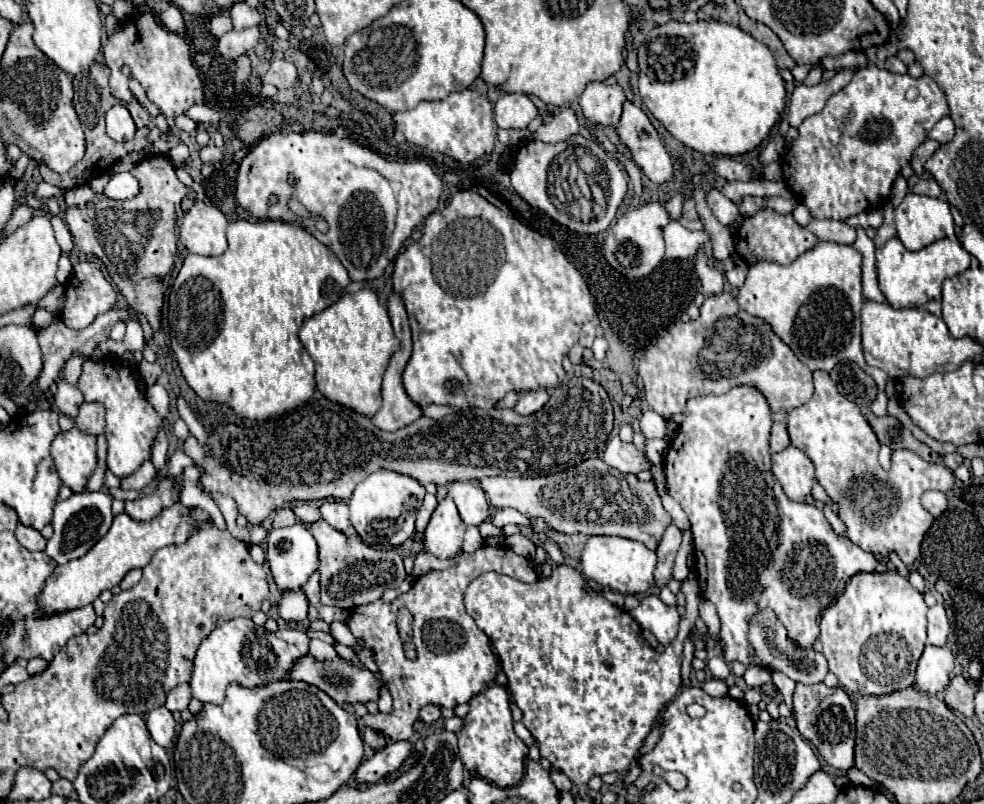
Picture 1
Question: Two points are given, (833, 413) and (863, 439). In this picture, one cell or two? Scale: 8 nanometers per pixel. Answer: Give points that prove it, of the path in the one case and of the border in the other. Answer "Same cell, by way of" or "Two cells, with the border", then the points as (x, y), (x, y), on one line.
Same cell, by way of (842, 410), (860, 429)

